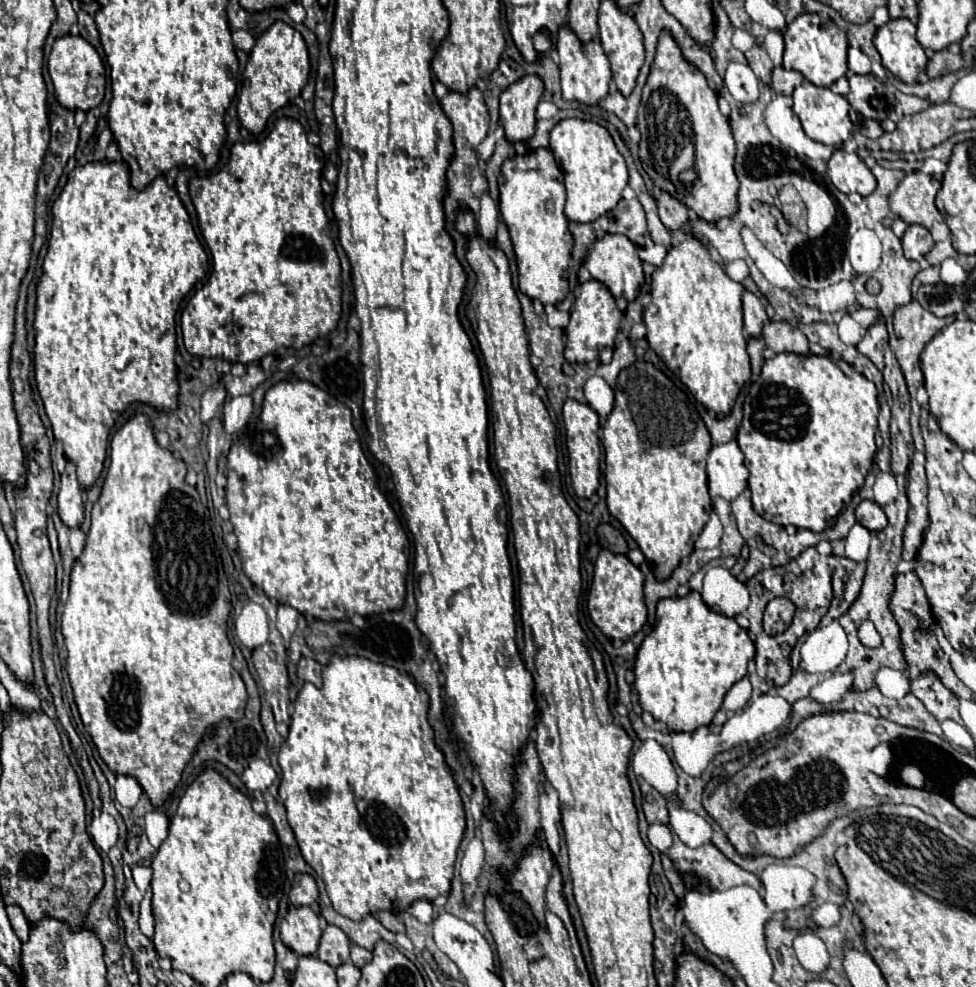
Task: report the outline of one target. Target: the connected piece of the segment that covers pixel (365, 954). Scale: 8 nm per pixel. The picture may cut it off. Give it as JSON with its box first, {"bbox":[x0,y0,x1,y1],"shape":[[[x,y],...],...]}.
{"bbox":[350,944,372,968],"shape":[[[352,944],[352,948],[350,948],[352,952],[352,962],[358,966],[358,968],[362,968],[364,964],[368,964],[370,960],[372,960],[372,952],[370,950],[366,950],[366,948],[362,948],[362,946],[358,946],[358,944]]]}

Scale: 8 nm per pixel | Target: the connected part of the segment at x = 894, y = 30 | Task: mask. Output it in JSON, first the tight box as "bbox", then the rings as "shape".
{"bbox":[874,18,928,84],"shape":[[[908,18],[890,20],[878,28],[874,46],[882,56],[882,64],[906,84],[916,82],[926,72],[928,56],[916,40],[916,26]]]}

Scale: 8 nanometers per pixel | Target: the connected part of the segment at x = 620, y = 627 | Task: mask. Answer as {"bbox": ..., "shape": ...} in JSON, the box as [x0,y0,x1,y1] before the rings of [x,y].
{"bbox":[588,550,648,640],"shape":[[[602,550],[596,560],[594,568],[594,580],[590,586],[588,596],[588,610],[592,622],[608,636],[608,638],[620,638],[628,640],[636,632],[642,630],[642,626],[648,620],[648,608],[644,602],[644,574],[638,566],[634,566],[628,556],[614,554],[610,550]]]}

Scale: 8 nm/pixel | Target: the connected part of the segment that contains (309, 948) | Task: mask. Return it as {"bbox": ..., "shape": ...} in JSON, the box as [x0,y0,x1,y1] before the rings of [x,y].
{"bbox":[280,906,320,954],"shape":[[[290,906],[280,922],[282,942],[298,954],[314,954],[320,934],[320,916],[310,906]]]}

